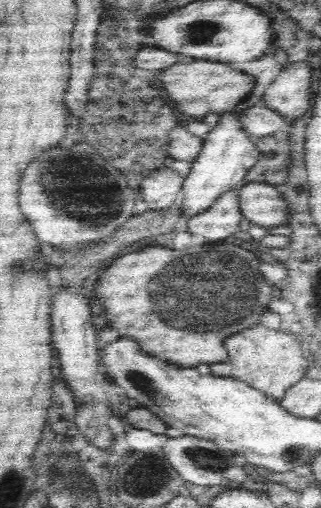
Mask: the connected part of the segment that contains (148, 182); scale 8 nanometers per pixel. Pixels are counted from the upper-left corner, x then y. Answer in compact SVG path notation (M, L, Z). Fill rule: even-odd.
M160 167L152 177L144 179L140 189L148 209L162 210L174 205L176 197L181 193L184 178L172 169Z

